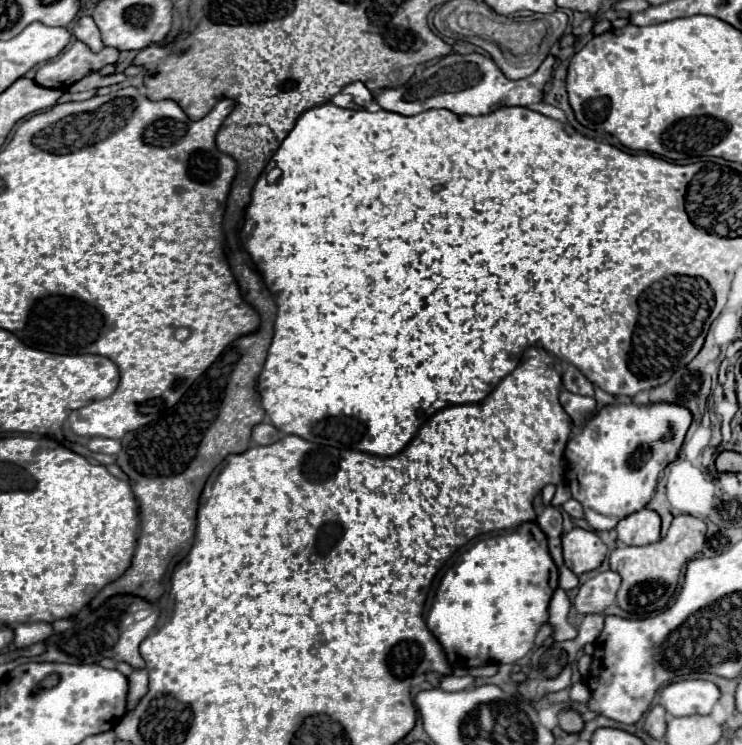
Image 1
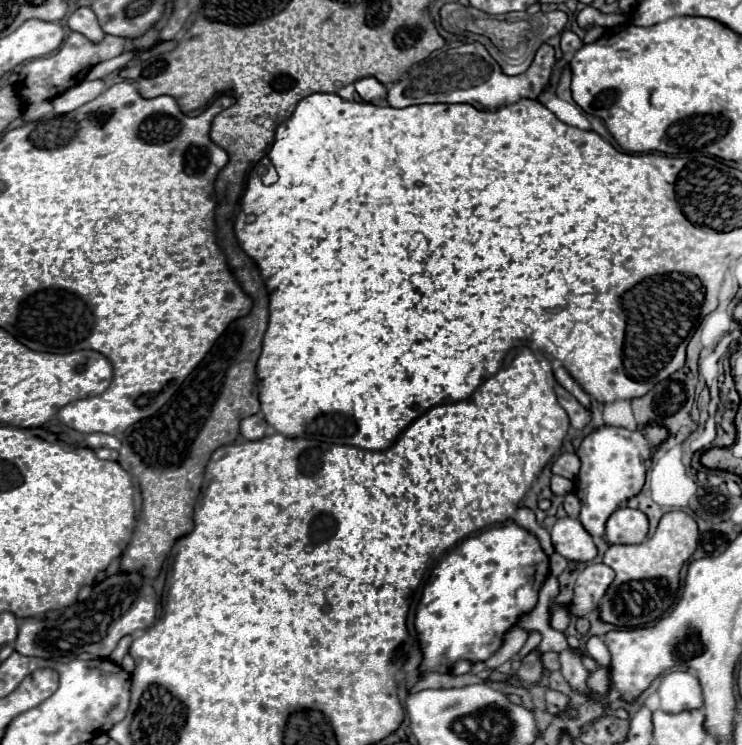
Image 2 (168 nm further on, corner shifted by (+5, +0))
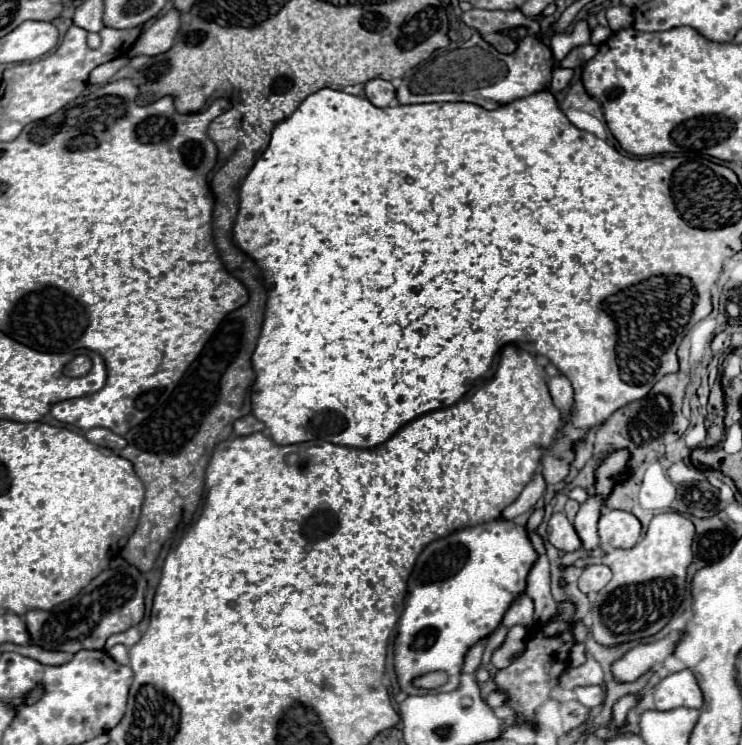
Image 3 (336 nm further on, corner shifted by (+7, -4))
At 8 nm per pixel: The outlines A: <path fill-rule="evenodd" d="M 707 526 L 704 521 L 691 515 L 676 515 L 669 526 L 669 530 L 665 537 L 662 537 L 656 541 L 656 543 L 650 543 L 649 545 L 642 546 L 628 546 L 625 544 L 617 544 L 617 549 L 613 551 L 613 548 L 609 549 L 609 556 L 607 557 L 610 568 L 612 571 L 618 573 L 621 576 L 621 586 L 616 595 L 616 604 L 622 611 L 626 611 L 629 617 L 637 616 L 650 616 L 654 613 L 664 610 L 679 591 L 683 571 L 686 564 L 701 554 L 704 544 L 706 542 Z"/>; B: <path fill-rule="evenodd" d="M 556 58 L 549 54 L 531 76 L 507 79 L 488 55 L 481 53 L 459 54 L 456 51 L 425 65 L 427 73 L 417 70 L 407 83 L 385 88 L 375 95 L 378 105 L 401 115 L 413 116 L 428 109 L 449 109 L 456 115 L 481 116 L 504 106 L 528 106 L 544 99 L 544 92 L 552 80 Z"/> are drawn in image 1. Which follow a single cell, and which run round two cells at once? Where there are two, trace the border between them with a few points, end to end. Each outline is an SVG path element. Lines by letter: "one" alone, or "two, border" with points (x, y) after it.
A: one
B: one

